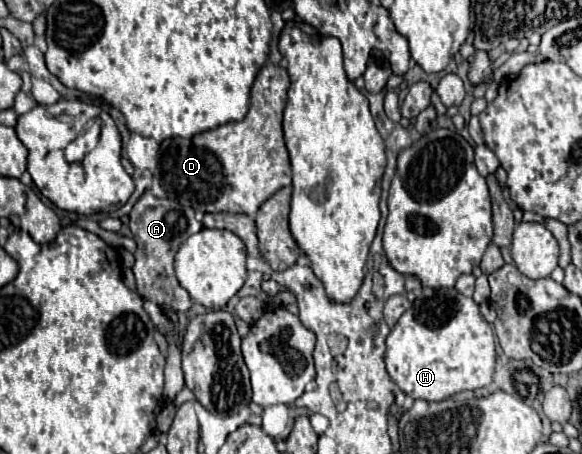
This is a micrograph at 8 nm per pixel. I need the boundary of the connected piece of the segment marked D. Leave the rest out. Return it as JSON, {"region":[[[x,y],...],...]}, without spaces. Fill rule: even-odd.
{"region":[[[267,62],[251,88],[251,106],[241,122],[197,134],[189,140],[161,142],[161,188],[169,200],[185,202],[199,212],[231,212],[255,216],[259,206],[283,186],[291,186],[289,154],[283,142],[283,108],[287,104],[289,74]]]}

